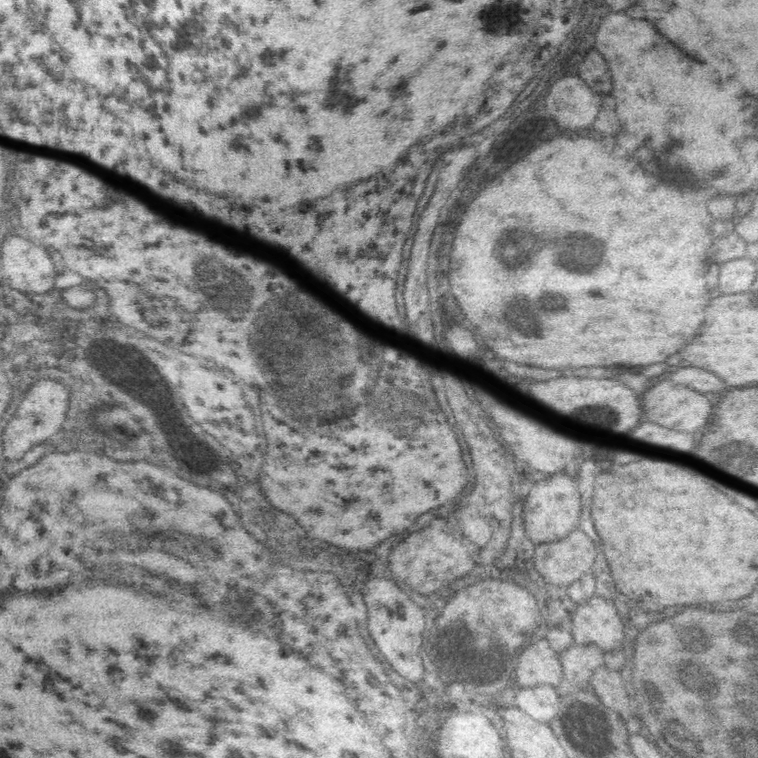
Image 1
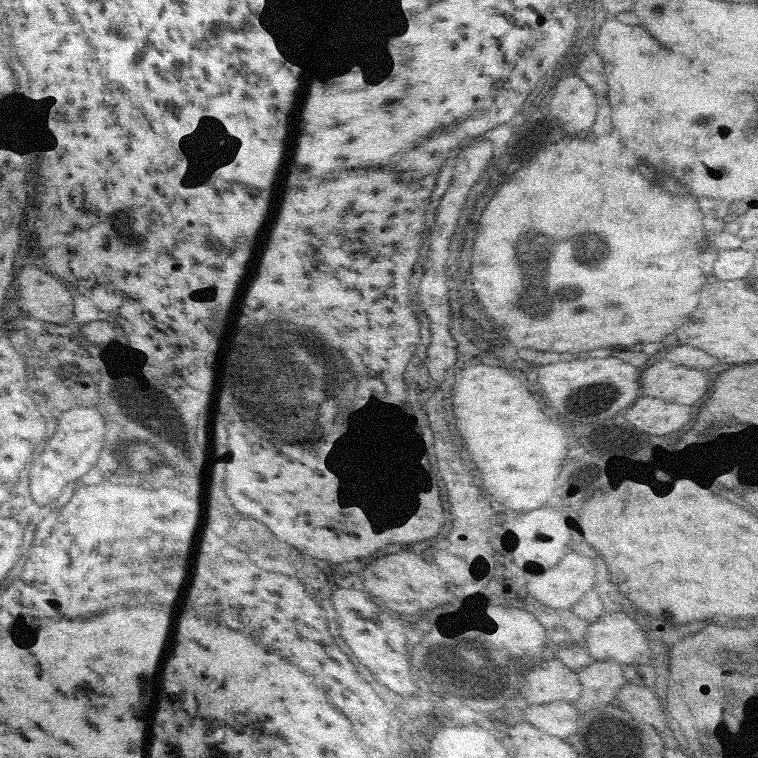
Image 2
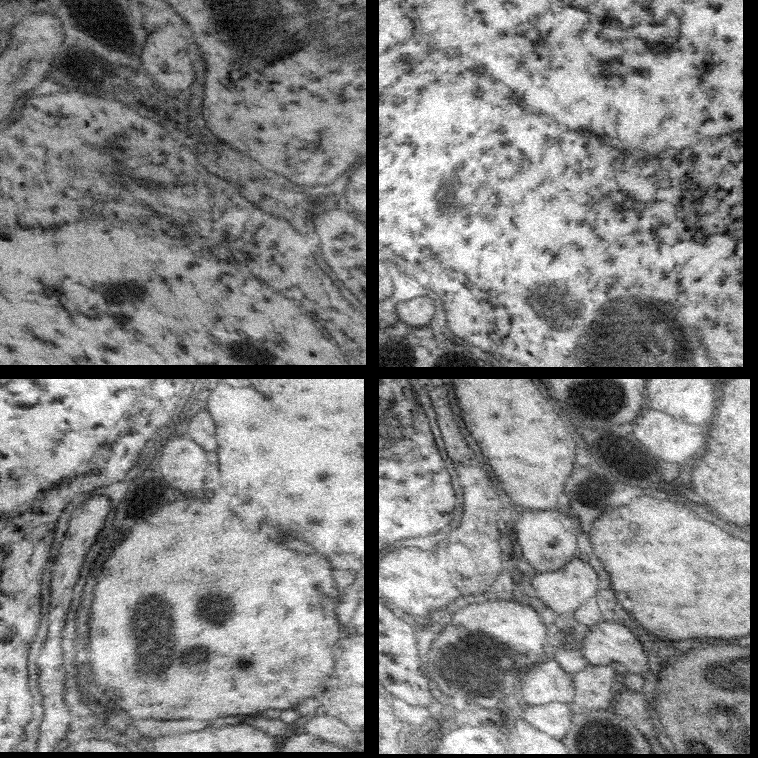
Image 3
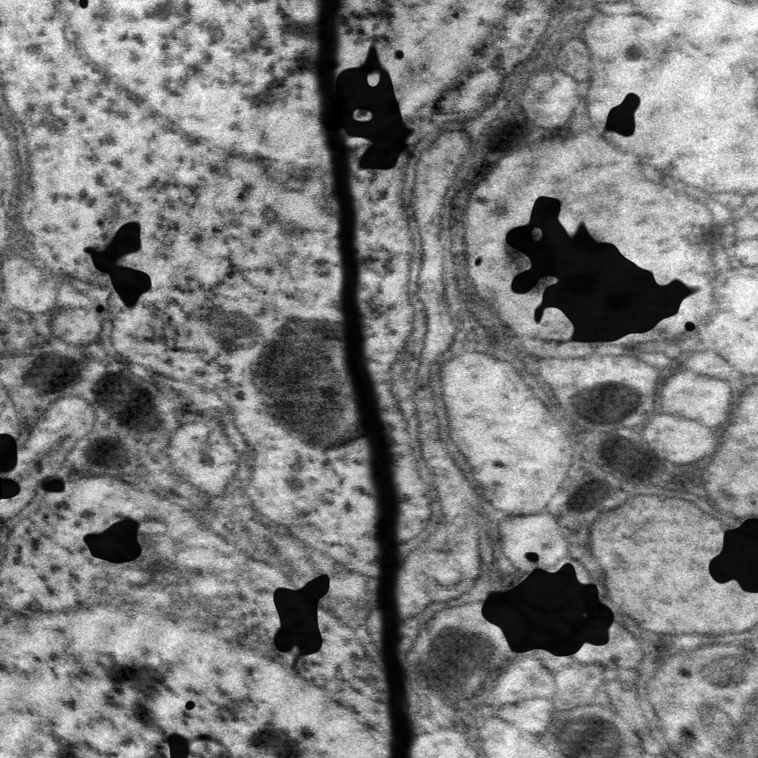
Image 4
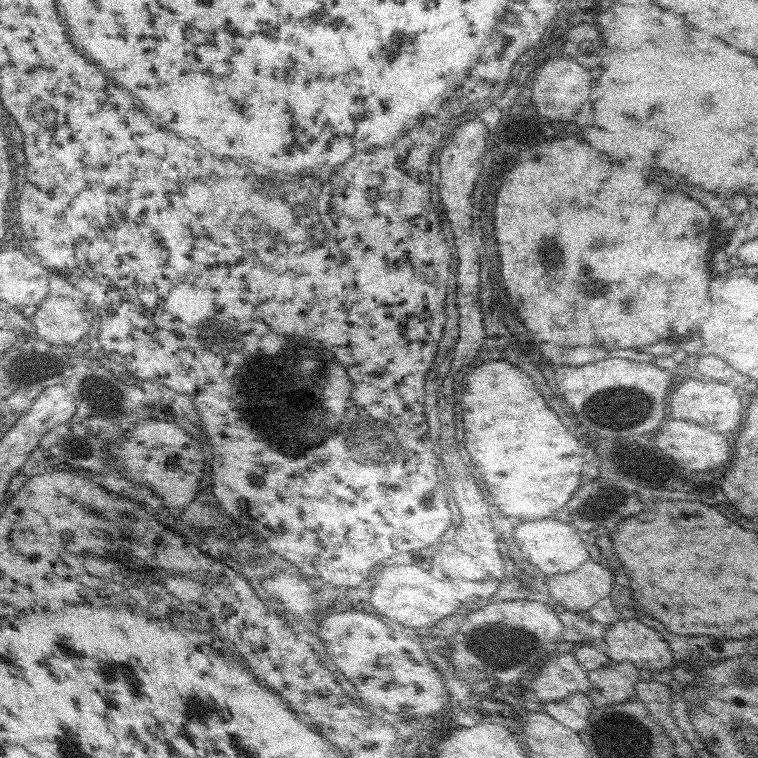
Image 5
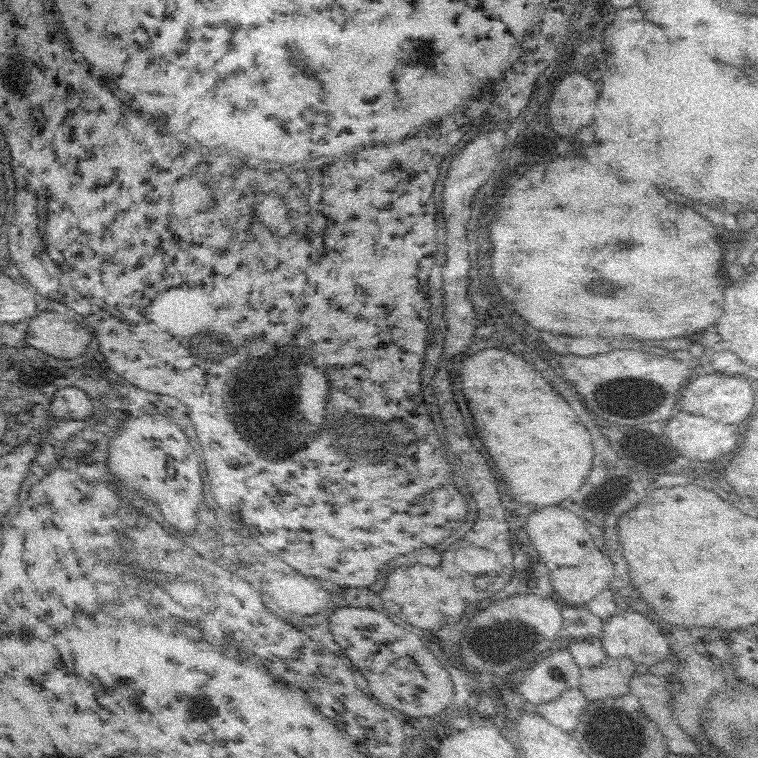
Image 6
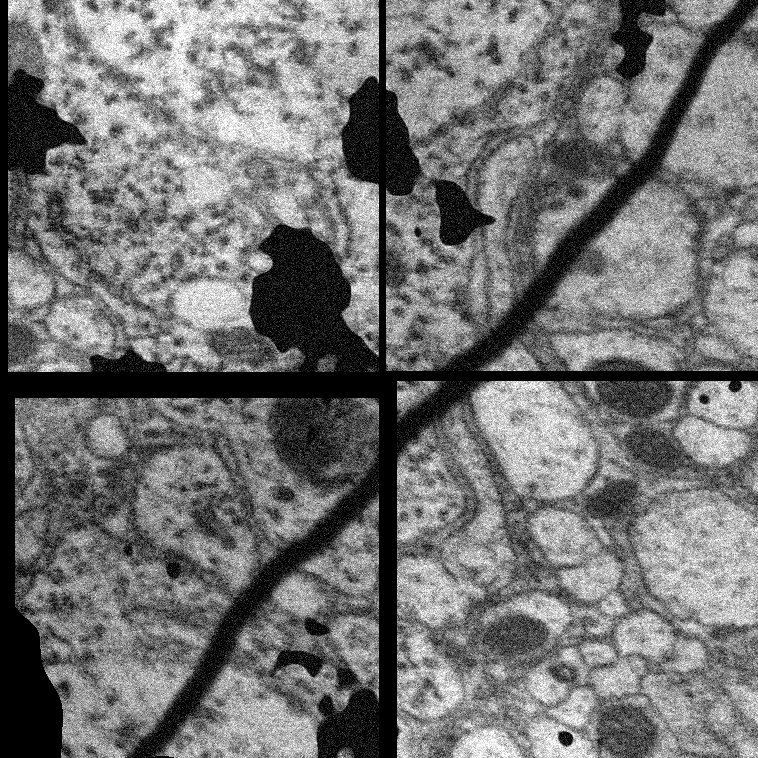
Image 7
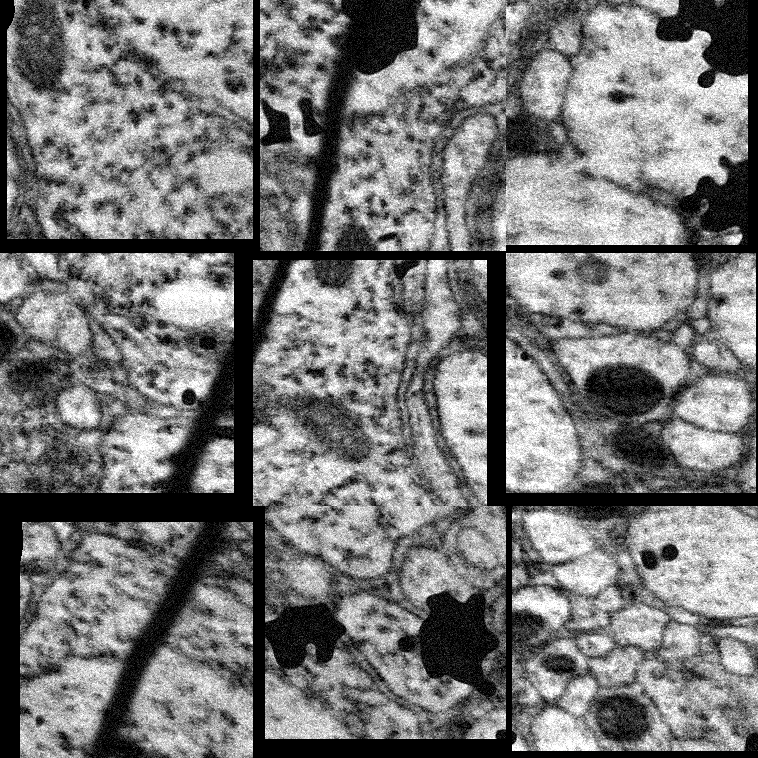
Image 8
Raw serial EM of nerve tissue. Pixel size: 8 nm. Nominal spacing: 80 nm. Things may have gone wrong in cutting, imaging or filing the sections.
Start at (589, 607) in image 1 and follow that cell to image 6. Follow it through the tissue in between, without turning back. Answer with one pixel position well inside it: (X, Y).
(632, 635)

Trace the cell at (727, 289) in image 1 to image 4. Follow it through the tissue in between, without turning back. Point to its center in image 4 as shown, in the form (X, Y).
(757, 251)

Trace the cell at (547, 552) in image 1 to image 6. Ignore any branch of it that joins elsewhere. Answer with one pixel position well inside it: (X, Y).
(579, 585)

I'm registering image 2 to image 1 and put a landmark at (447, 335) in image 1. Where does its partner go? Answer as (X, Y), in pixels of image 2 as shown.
(461, 325)

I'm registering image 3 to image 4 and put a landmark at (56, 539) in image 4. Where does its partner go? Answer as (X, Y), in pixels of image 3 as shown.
(39, 154)

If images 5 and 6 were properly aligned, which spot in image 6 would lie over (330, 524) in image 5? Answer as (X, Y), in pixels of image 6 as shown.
(327, 525)

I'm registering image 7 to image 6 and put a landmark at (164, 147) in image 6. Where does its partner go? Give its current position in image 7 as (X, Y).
(177, 143)

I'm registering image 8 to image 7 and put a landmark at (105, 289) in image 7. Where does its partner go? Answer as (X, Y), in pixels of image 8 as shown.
(81, 285)

